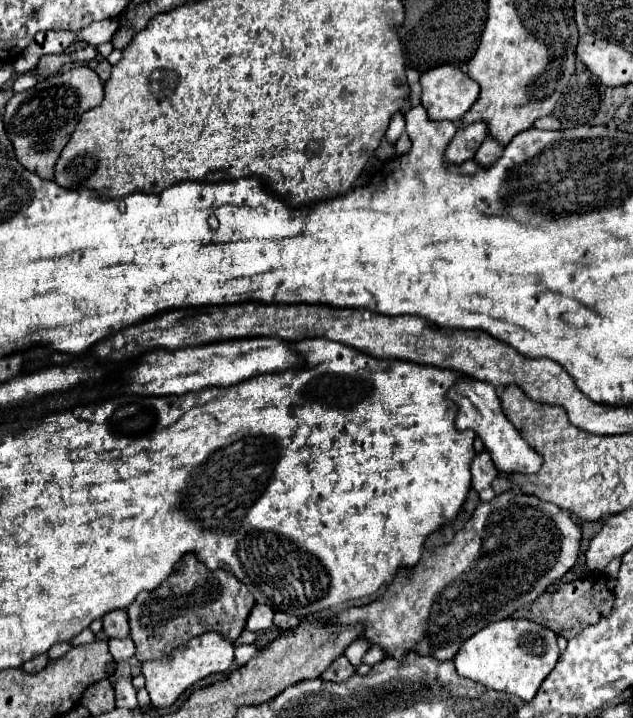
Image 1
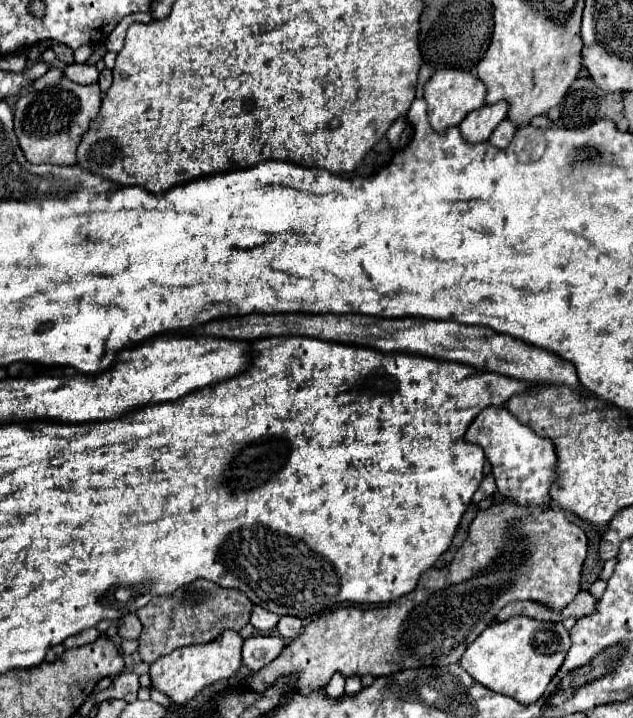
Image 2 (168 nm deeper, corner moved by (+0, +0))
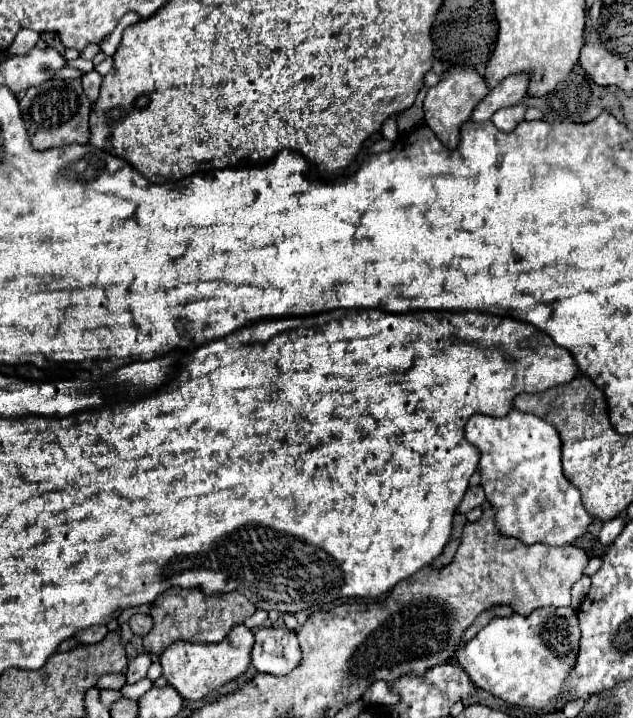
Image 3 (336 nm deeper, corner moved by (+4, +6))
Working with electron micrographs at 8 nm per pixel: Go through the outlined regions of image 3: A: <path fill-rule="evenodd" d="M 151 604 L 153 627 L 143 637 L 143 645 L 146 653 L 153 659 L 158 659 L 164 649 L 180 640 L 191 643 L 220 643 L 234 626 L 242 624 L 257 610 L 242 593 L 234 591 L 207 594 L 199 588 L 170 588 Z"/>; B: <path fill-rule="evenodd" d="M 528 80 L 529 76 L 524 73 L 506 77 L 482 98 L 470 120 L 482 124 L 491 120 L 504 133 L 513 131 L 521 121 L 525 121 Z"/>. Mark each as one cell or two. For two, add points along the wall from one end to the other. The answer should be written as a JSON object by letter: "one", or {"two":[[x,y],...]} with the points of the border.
{"A":"one","B":{"two":[[523,101],[500,108],[491,119]]}}

